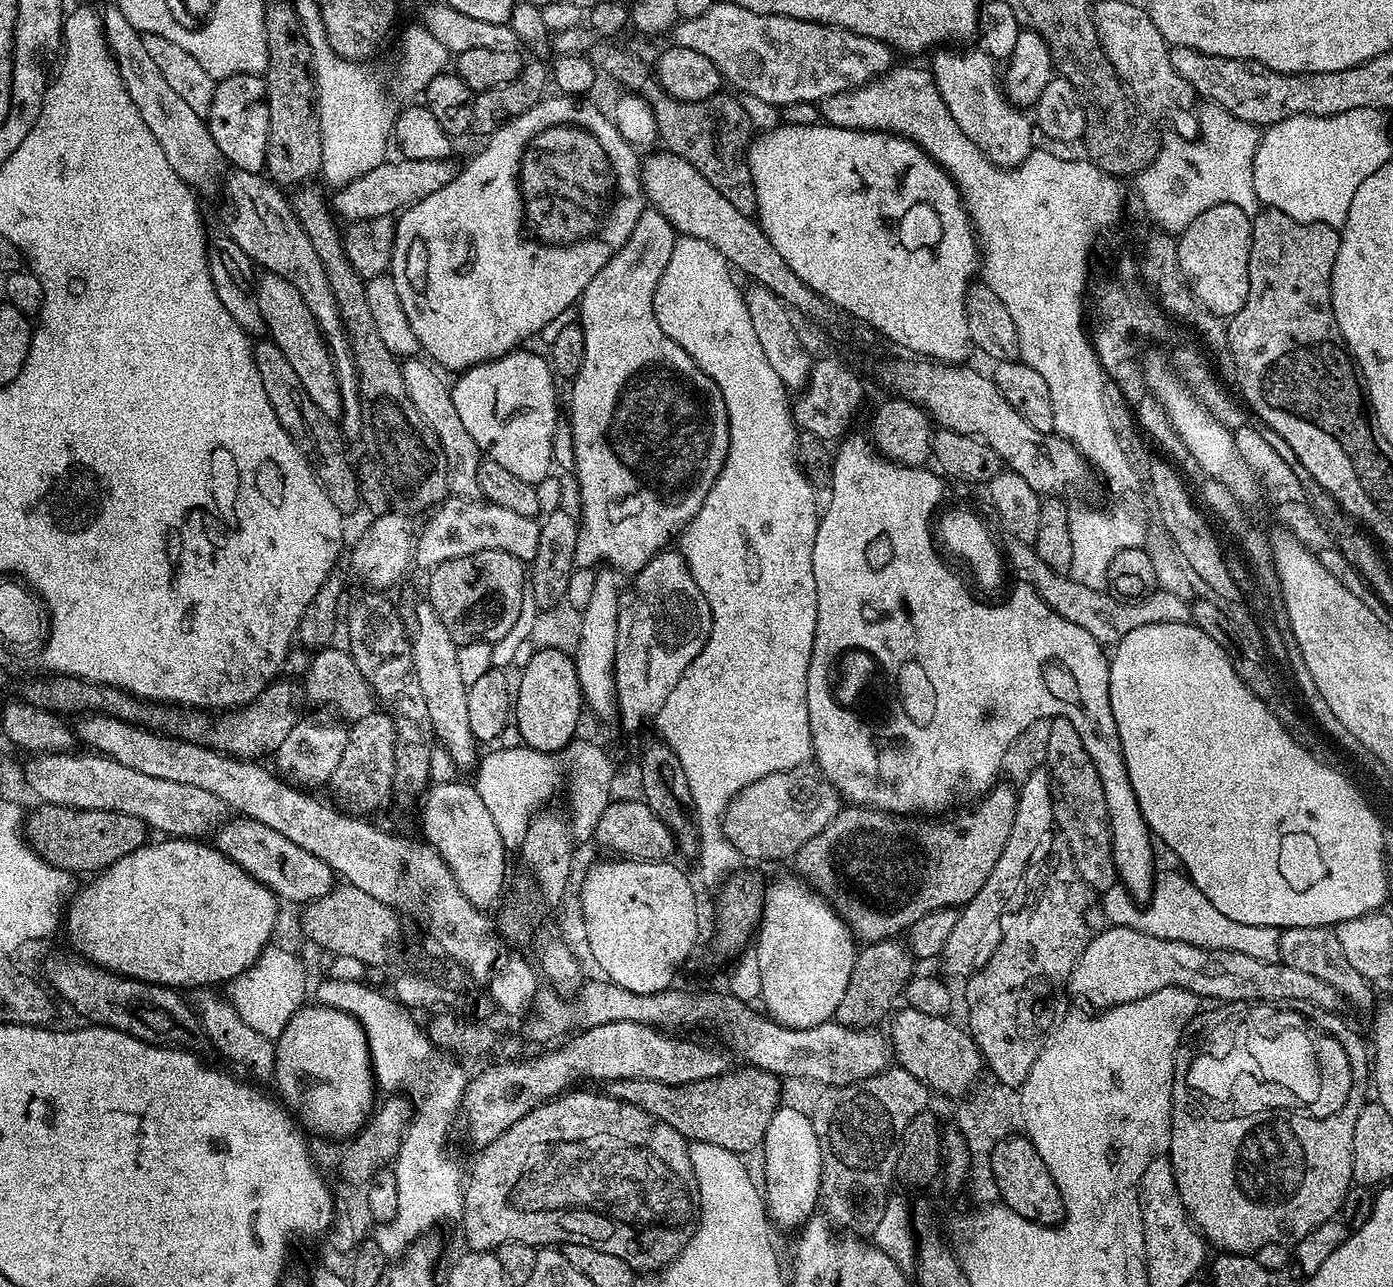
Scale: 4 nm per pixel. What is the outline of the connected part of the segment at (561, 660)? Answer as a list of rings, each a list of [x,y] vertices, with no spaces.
[[[556,646],[538,649],[525,668],[519,669],[520,684],[514,688],[514,721],[521,731],[523,743],[539,752],[553,754],[564,751],[577,739],[580,707],[586,701],[578,682],[575,659]]]

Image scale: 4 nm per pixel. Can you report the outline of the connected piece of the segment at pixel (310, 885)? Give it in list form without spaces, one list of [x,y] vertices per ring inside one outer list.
[[[232,818],[221,824],[214,836],[214,847],[226,854],[230,862],[242,866],[246,874],[262,882],[262,886],[270,889],[281,901],[307,906],[325,896],[334,886],[333,870],[322,862],[322,858],[314,858],[310,850],[302,850],[302,846],[290,842],[290,838],[278,834],[278,830],[270,830],[270,826],[257,820]]]

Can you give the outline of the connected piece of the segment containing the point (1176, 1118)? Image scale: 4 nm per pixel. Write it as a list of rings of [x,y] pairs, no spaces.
[[[1334,1014],[1329,1017],[1326,1022],[1329,1027],[1330,1038],[1336,1040],[1339,1045],[1347,1047],[1347,1054],[1350,1057],[1350,1063],[1355,1071],[1356,1083],[1352,1089],[1351,1101],[1347,1103],[1347,1107],[1342,1107],[1342,1114],[1332,1116],[1332,1119],[1325,1121],[1310,1122],[1297,1118],[1274,1118],[1259,1124],[1256,1120],[1235,1120],[1232,1124],[1212,1124],[1205,1122],[1203,1118],[1194,1118],[1194,1113],[1190,1110],[1190,1105],[1181,1100],[1172,1103],[1172,1137],[1170,1138],[1170,1146],[1167,1150],[1167,1157],[1172,1162],[1174,1170],[1174,1178],[1178,1186],[1178,1194],[1182,1198],[1182,1206],[1188,1212],[1188,1216],[1192,1219],[1192,1223],[1200,1229],[1201,1236],[1209,1245],[1212,1244],[1224,1254],[1256,1254],[1260,1247],[1267,1246],[1270,1243],[1280,1243],[1291,1245],[1297,1240],[1306,1238],[1306,1234],[1310,1234],[1310,1230],[1314,1230],[1318,1226],[1322,1226],[1322,1222],[1333,1219],[1339,1213],[1341,1206],[1349,1188],[1353,1187],[1352,1178],[1352,1147],[1354,1146],[1354,1121],[1358,1118],[1358,1113],[1362,1110],[1362,1106],[1366,1103],[1365,1085],[1370,1080],[1370,1048],[1364,1040],[1351,1028],[1350,1025],[1344,1024],[1343,1015]]]

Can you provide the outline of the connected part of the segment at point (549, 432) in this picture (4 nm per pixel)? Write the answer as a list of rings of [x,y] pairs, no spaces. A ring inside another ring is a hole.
[[[517,350],[508,352],[497,360],[487,360],[484,364],[475,364],[455,377],[456,384],[451,385],[454,410],[462,418],[462,426],[470,433],[474,442],[486,449],[487,459],[498,462],[510,474],[522,478],[522,482],[536,485],[542,482],[551,470],[552,443],[554,442],[556,412],[556,384],[551,364],[543,355],[536,352]]]

